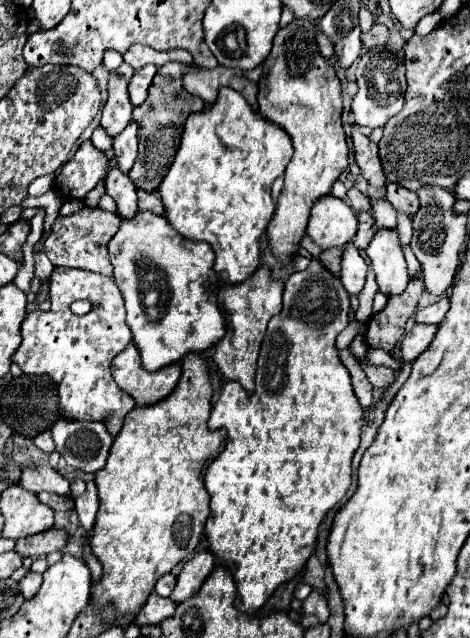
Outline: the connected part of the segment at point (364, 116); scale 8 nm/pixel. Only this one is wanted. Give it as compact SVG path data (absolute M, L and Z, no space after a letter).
M375 48L365 52L357 64L357 86L359 92L351 104L355 124L367 128L381 128L389 118L399 114L403 108L407 80L405 80L405 66L401 58L387 52L385 48Z

